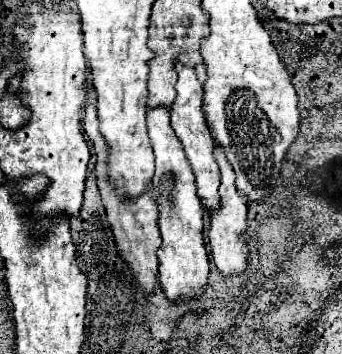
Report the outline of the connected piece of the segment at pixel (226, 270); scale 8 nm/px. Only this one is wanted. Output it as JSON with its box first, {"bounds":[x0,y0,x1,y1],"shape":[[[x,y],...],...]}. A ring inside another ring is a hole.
{"bounds":[209,144,249,276],"shape":[[[215,144],[213,156],[215,156],[215,160],[219,164],[219,172],[221,172],[221,186],[219,186],[221,202],[219,202],[217,210],[211,210],[211,214],[209,214],[209,218],[211,218],[209,246],[211,246],[213,262],[219,268],[219,272],[223,276],[233,276],[233,274],[239,274],[239,272],[245,270],[247,256],[249,256],[249,248],[247,248],[245,236],[243,236],[243,230],[247,226],[247,200],[245,200],[245,196],[235,186],[235,172],[231,170],[231,164],[225,158],[223,146]]]}

